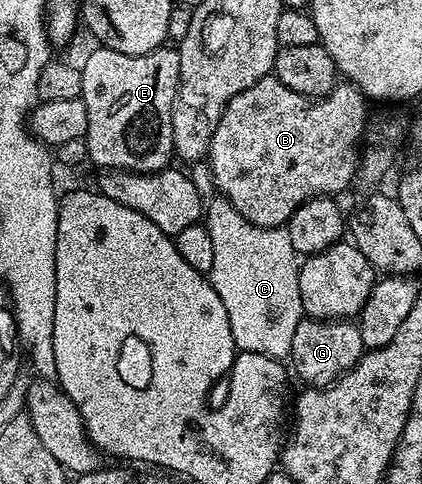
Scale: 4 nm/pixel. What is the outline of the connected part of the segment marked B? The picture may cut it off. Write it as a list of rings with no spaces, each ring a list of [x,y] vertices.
[[[263,76],[257,82],[253,82],[253,86],[249,86],[247,90],[241,90],[228,104],[223,108],[221,118],[217,122],[217,126],[213,130],[213,138],[211,145],[207,147],[206,163],[210,165],[212,178],[215,182],[215,187],[221,193],[221,196],[232,203],[232,206],[248,220],[249,223],[255,224],[258,227],[265,228],[282,228],[286,225],[287,220],[293,214],[293,210],[297,210],[297,206],[301,206],[306,200],[312,200],[315,196],[330,196],[334,197],[335,192],[343,192],[350,184],[351,180],[356,177],[359,166],[359,153],[361,145],[359,139],[363,136],[363,127],[367,124],[367,107],[369,101],[360,88],[354,84],[346,82],[336,83],[335,88],[328,96],[324,96],[317,100],[308,100],[307,97],[297,94],[293,90],[289,90],[289,86],[275,77]]]

